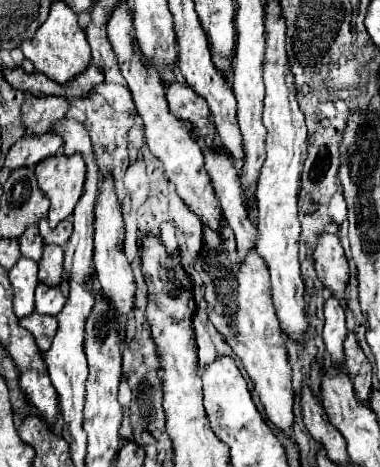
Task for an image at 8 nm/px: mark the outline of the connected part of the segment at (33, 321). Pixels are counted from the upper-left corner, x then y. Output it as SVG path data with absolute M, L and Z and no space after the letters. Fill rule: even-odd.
M33 312L29 318L23 318L19 324L33 334L41 352L49 350L51 338L55 336L55 330L57 330L57 318L55 316L41 316L41 314Z

